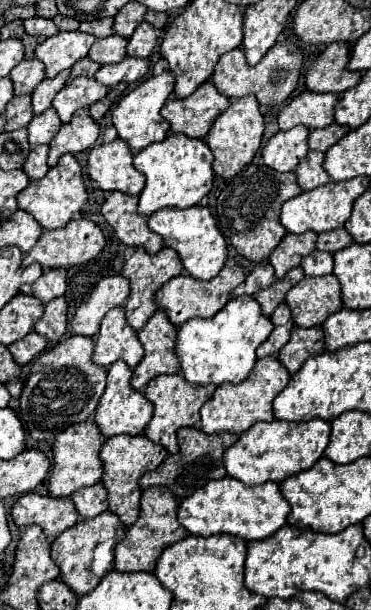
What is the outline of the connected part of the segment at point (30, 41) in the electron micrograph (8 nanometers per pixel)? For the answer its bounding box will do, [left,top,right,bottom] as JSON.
[21,34,45,60]

